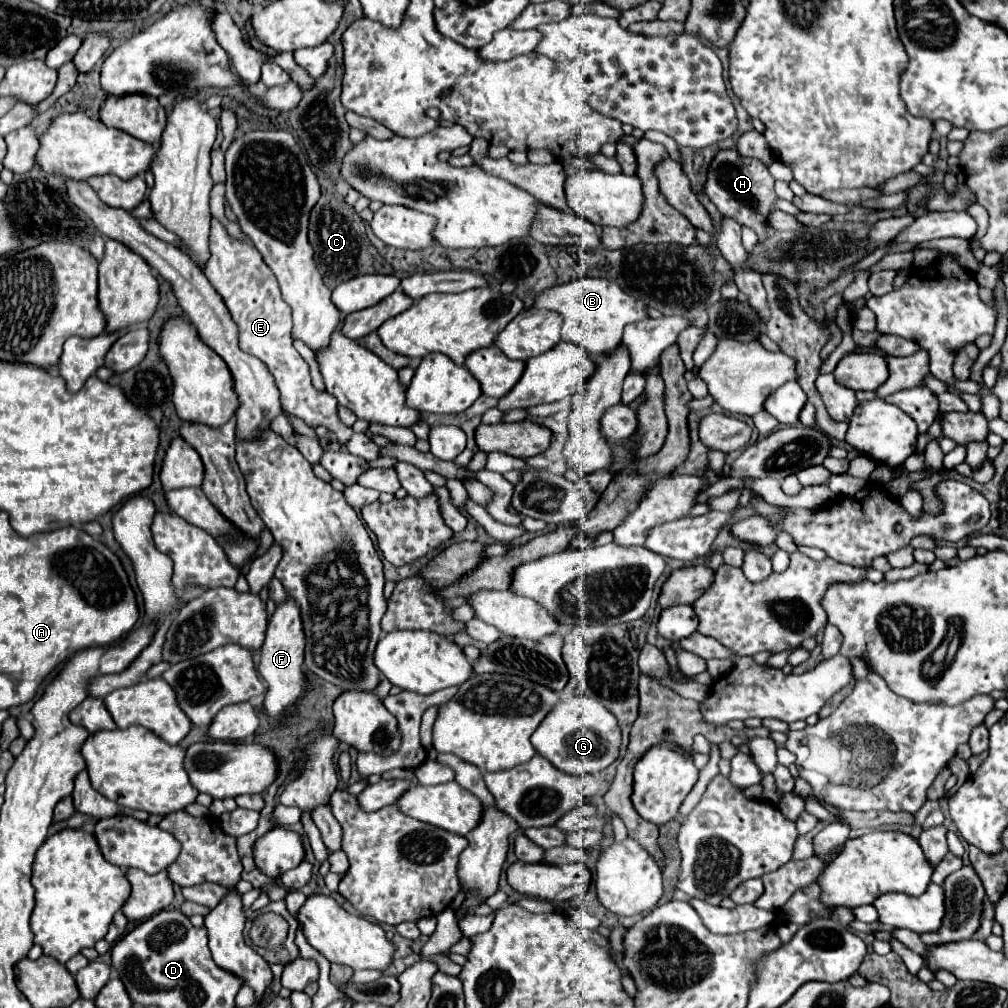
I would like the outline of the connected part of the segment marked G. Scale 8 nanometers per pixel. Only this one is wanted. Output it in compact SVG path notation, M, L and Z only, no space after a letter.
M571 696L553 706L553 710L533 732L531 742L541 756L545 756L555 768L563 772L597 774L617 760L621 746L621 730L615 716L603 704L587 696Z

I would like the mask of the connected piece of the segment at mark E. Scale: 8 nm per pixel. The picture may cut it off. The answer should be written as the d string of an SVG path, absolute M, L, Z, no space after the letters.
M219 220L211 222L209 236L209 252L211 258L205 266L205 276L215 286L215 290L223 296L235 324L239 326L239 346L243 352L257 356L275 378L275 384L281 392L281 406L291 416L303 420L307 426L317 428L325 426L337 434L341 448L349 442L353 435L352 427L345 426L335 414L335 400L327 392L319 392L311 384L309 368L299 352L293 348L291 340L291 312L283 302L277 278L263 262L261 254L251 246L239 240L233 240Z

